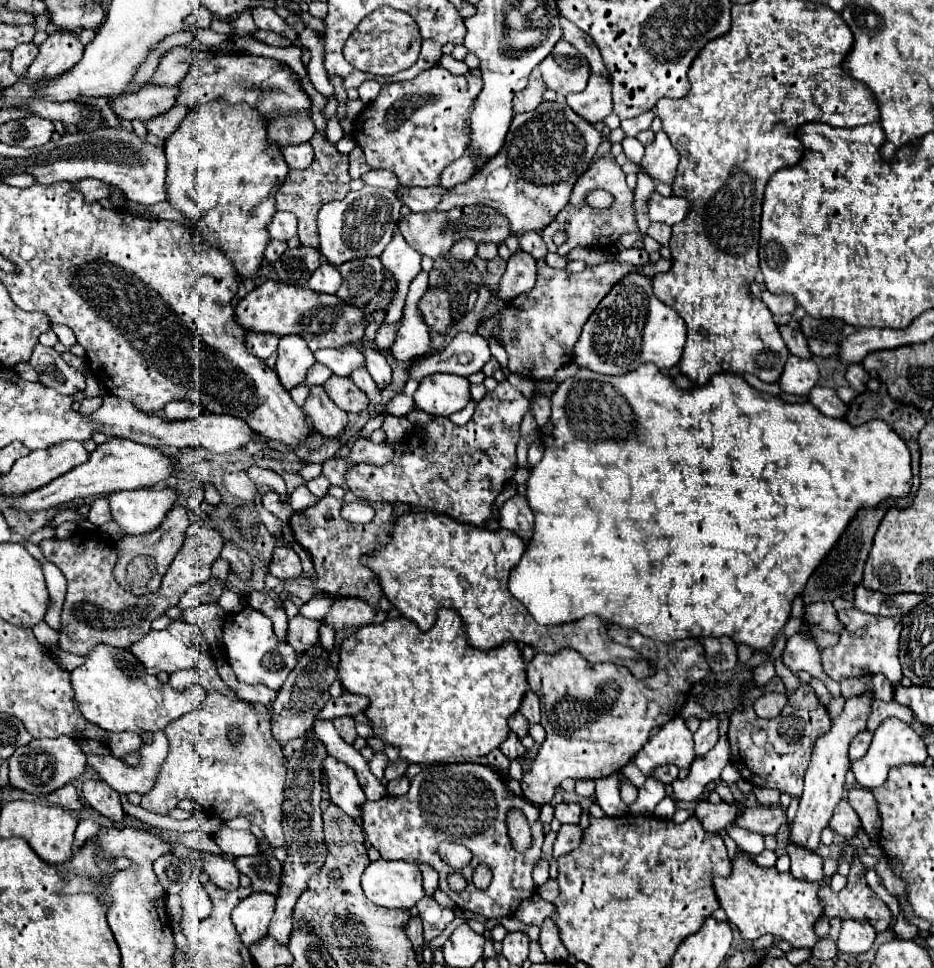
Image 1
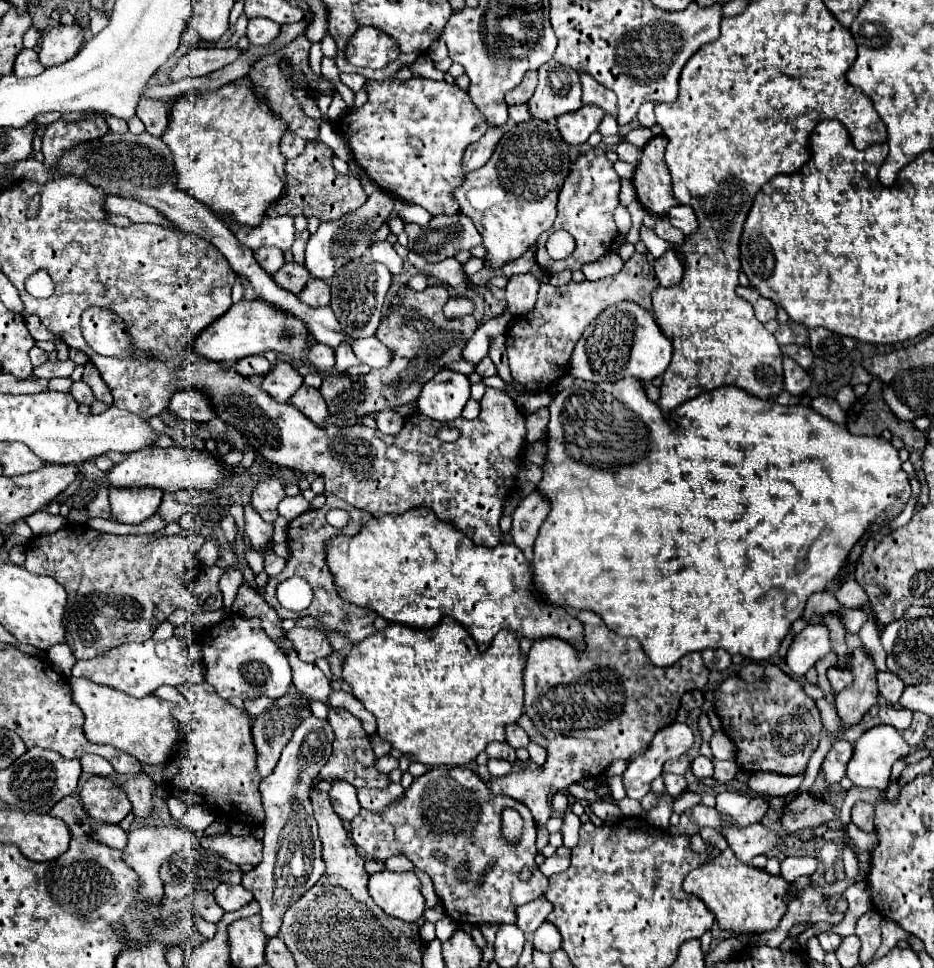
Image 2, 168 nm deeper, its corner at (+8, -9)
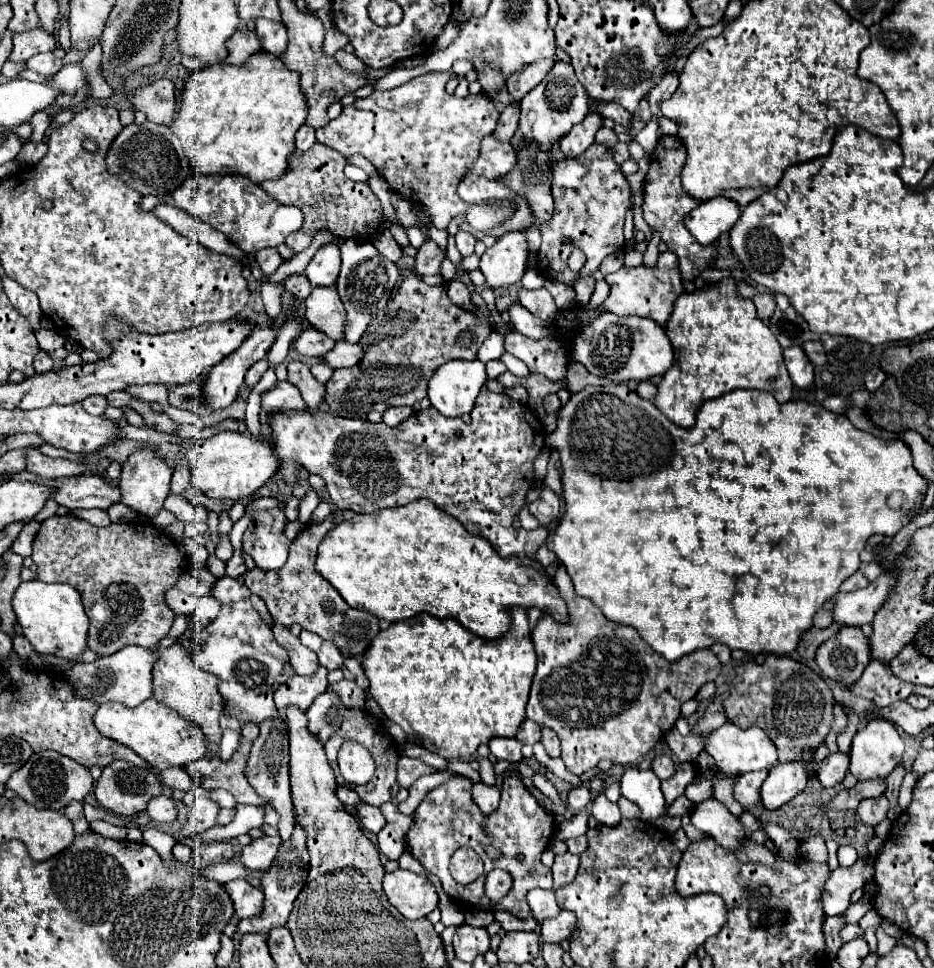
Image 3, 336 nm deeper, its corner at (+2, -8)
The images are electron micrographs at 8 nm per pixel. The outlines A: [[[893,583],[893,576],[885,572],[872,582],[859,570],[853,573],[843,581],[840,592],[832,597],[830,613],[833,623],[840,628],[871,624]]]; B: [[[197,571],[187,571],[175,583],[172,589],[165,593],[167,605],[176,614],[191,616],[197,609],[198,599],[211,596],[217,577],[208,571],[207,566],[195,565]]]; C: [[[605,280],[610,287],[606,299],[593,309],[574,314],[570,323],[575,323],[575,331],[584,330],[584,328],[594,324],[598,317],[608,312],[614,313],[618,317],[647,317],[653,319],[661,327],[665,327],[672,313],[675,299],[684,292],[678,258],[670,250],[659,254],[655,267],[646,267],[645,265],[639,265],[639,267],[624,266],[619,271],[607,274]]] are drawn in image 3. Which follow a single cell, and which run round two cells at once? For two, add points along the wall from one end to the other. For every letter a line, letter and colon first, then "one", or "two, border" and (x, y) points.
A: two, border (870, 582), (863, 588), (840, 592)
B: one
C: one

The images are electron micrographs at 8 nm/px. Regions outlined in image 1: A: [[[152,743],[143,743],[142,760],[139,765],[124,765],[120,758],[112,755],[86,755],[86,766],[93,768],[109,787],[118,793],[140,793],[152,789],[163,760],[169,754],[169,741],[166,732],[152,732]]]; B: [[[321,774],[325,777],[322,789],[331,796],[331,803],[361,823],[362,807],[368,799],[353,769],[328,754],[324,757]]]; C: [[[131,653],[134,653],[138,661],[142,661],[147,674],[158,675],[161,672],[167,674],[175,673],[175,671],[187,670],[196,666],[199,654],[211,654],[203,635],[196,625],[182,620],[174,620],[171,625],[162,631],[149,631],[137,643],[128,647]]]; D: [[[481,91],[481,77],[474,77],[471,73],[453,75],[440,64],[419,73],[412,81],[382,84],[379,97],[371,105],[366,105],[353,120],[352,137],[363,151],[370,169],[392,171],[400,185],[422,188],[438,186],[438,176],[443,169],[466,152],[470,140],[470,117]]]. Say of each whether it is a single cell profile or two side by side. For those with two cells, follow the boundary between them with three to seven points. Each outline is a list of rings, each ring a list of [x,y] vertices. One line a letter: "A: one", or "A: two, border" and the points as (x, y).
A: one
B: one
C: one
D: one

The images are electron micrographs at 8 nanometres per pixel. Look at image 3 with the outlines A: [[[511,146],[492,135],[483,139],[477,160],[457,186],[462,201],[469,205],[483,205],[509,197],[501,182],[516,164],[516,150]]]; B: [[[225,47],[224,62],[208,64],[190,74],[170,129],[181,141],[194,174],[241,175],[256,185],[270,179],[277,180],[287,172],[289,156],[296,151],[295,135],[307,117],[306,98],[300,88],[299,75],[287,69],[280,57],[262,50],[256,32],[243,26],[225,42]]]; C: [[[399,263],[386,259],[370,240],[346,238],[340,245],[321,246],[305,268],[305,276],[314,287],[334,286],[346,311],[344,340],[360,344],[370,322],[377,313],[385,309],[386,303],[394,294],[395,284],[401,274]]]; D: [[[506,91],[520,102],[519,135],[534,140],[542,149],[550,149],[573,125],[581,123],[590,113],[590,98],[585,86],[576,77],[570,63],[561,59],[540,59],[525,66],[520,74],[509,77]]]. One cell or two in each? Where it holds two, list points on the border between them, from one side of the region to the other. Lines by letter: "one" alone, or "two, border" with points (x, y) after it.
A: one
B: two, border (261, 50), (258, 50), (247, 60), (239, 64), (224, 62)
C: two, border (339, 245), (341, 264), (334, 285)
D: two, border (555, 59), (545, 76), (519, 101)

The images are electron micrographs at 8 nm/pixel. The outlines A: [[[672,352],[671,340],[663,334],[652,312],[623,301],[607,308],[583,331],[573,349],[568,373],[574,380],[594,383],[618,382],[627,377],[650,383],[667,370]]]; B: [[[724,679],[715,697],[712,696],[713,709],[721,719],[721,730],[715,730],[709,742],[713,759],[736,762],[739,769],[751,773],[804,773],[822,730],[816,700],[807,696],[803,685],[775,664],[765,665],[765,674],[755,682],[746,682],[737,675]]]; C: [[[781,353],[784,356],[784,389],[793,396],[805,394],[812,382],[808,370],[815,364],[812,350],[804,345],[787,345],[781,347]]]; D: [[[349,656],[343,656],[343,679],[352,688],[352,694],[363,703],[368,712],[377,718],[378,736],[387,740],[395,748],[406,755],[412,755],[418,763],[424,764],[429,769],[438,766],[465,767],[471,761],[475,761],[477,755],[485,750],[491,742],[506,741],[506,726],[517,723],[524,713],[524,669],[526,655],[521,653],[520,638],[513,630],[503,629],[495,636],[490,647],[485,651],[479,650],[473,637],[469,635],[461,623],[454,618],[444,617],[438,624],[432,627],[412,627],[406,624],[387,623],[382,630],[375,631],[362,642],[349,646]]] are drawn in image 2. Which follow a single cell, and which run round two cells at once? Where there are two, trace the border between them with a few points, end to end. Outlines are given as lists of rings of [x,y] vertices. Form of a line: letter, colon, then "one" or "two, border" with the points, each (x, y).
A: one
B: two, border (721, 729), (734, 744), (736, 761)
C: two, border (784, 357), (786, 355), (791, 357), (807, 370)
D: one

